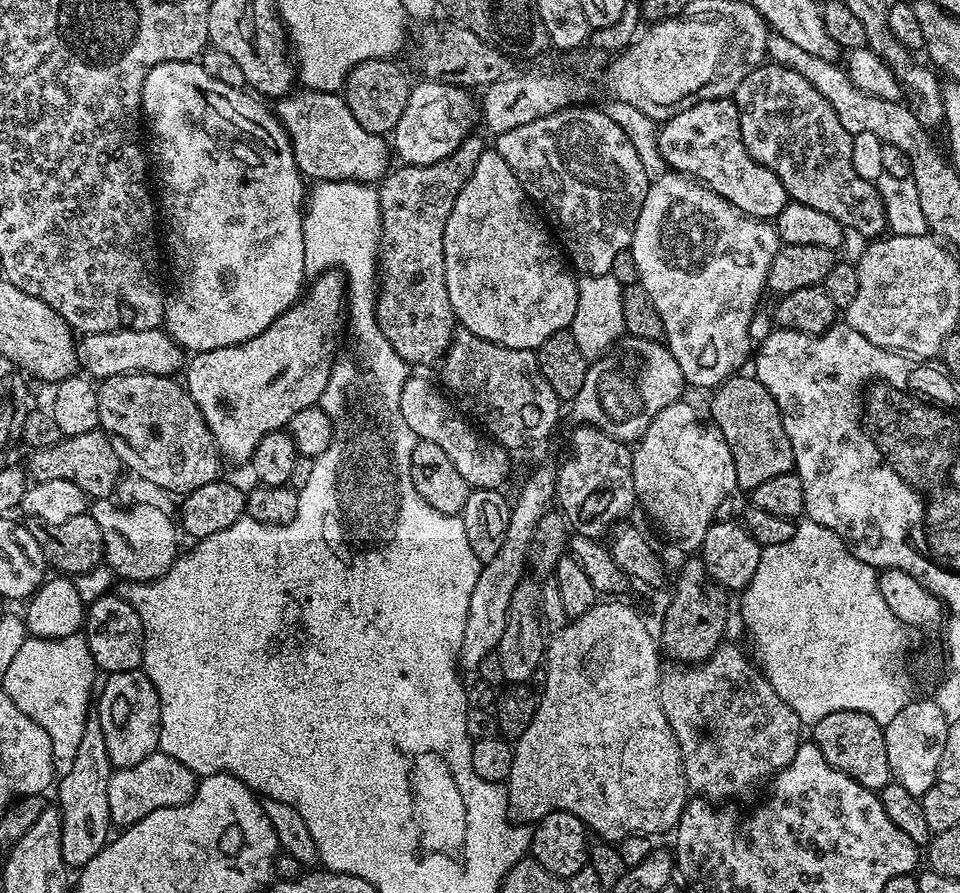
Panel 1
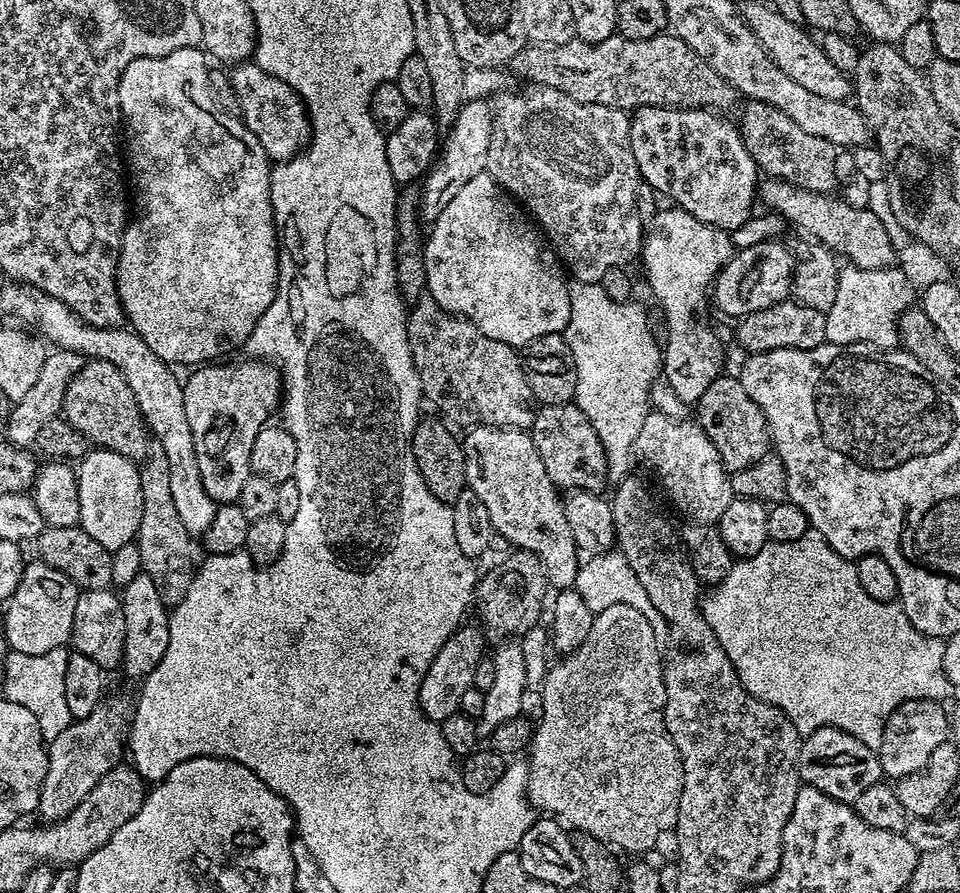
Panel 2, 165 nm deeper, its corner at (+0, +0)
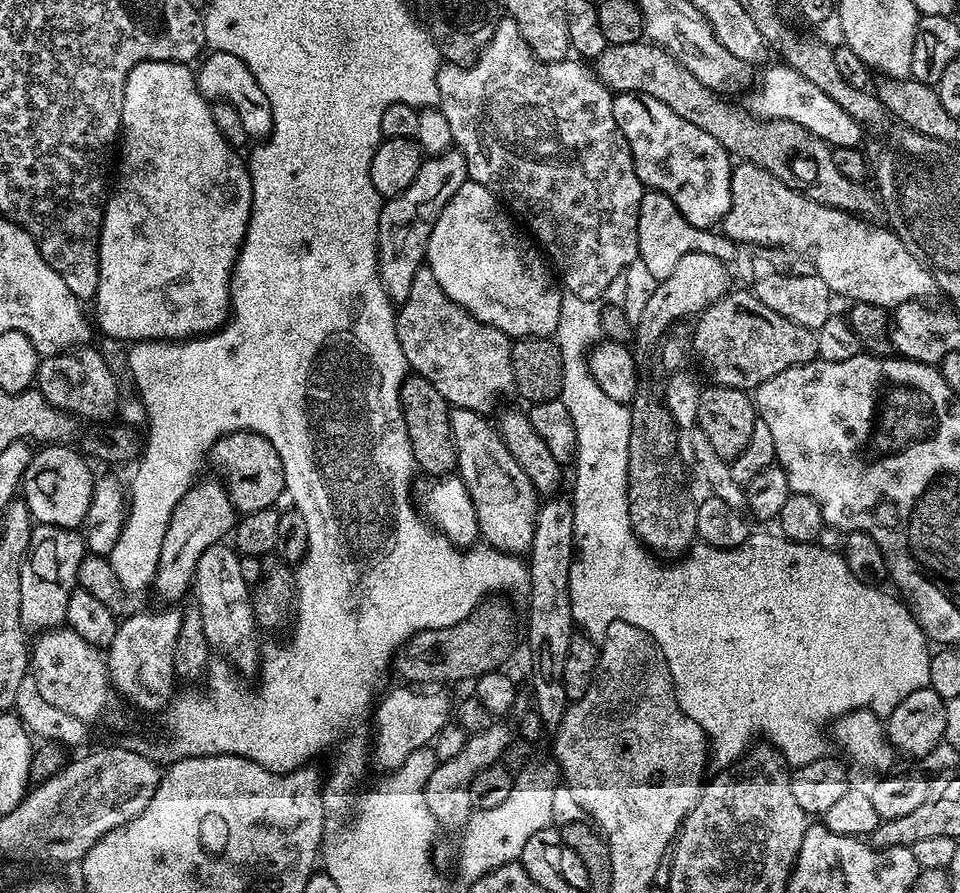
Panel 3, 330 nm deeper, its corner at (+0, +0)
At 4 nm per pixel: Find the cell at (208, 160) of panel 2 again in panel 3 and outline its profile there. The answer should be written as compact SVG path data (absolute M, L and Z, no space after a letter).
M147 60L134 66L126 80L126 90L122 98L122 143L118 148L120 177L115 177L114 187L104 206L104 220L100 224L100 265L98 266L98 290L94 307L96 320L108 336L116 340L139 342L142 340L163 340L179 342L189 338L199 338L224 327L230 315L230 285L236 270L236 260L248 232L252 213L252 179L248 165L234 149L228 145L226 137L220 133L216 120L212 117L209 101L200 93L193 69L186 64L173 64L170 60Z

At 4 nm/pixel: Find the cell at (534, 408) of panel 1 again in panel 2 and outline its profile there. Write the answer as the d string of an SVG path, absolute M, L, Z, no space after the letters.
M429 296L421 297L409 309L407 336L423 397L427 401L429 399L453 425L531 429L537 414L536 401L524 372L523 361L512 345L484 335L478 326L456 313L446 311Z

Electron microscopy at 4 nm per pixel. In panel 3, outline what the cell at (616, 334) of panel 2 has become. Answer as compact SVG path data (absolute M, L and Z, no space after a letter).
M571 294L561 295L558 326L554 333L554 341L560 348L561 360L564 363L562 388L558 398L566 406L566 410L570 410L570 418L576 427L574 472L580 476L616 476L616 480L612 480L612 496L608 496L608 500L588 500L588 496L580 496L580 492L573 488L570 492L574 520L575 559L572 561L572 569L569 572L569 596L575 627L583 635L600 638L603 637L604 631L617 620L618 622L630 622L630 626L638 626L651 637L663 657L678 706L701 727L710 741L710 768L713 773L723 772L724 769L732 767L749 751L750 745L753 743L751 740L759 732L768 736L767 743L780 753L780 759L789 769L795 770L819 760L825 755L824 740L820 737L820 731L824 727L825 731L839 716L844 716L847 712L867 710L876 713L881 718L887 718L894 710L894 706L898 706L898 702L902 702L902 698L914 694L914 690L929 687L932 660L930 649L928 650L929 641L923 630L920 629L920 624L910 611L909 605L903 599L901 599L902 601L895 600L890 593L880 592L884 590L879 587L858 582L858 578L854 578L854 574L850 574L850 566L846 566L843 555L839 551L831 552L830 549L823 548L823 543L799 544L793 540L786 540L779 534L771 536L768 532L753 531L748 540L742 542L742 546L737 548L712 548L709 544L696 542L683 556L664 563L661 563L640 543L639 538L632 533L628 517L628 443L630 442L632 415L625 405L614 402L614 398L606 398L606 394L600 389L598 382L594 382L588 369L588 353L602 336L600 310L601 305L597 301L578 298Z

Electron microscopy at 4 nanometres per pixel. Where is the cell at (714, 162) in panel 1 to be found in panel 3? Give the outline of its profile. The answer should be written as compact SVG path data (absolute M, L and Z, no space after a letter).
M617 92L612 97L612 105L614 106L614 122L618 122L630 146L636 173L644 183L645 189L664 192L668 195L687 222L696 227L715 229L730 210L734 167L733 157L720 145L718 138L710 138L706 130L694 126L694 122L686 122L686 118L674 114L670 106L658 102L658 98L642 96L638 92Z

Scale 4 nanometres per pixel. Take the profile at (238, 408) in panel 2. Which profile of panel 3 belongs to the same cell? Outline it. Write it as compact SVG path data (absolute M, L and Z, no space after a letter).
M201 479L189 487L188 493L178 502L166 528L166 538L162 538L162 554L158 554L158 570L154 574L150 588L156 591L160 602L180 602L184 595L189 595L196 578L198 558L210 546L221 543L224 535L236 527L238 513L228 497L228 489L219 479Z

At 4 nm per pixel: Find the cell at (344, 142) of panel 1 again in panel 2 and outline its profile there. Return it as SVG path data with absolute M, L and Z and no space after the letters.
M255 61L237 63L230 76L232 88L238 98L242 121L262 143L273 163L284 163L299 155L311 143L312 126L304 100L280 78L266 73Z

